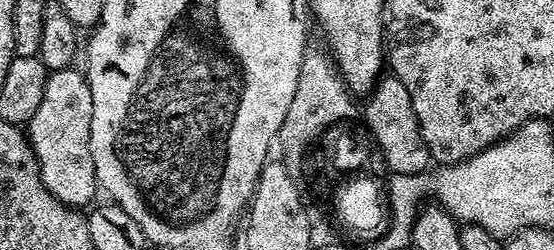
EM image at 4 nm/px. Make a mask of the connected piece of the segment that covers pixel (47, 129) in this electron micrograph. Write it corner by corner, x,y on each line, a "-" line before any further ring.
76,67
54,69
44,81
40,102
28,121
28,142
36,156
42,183
64,205
85,207
98,193
94,159
90,151
92,100
88,78

